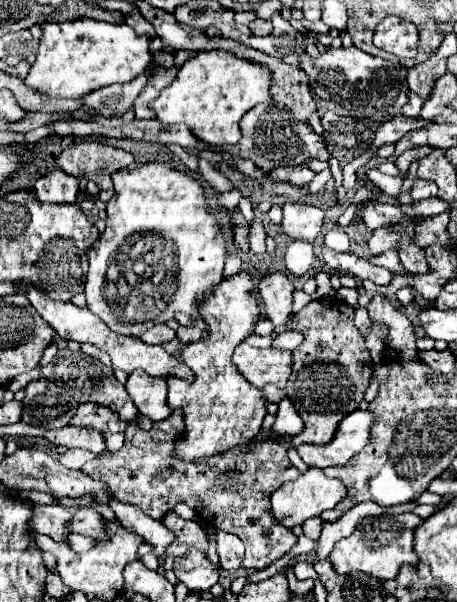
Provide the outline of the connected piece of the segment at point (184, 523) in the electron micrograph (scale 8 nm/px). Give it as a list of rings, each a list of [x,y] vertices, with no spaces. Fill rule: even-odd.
[[[173,511],[163,517],[163,523],[169,531],[175,533],[175,541],[169,547],[169,555],[185,555],[187,549],[199,549],[201,553],[207,553],[209,549],[209,535],[207,531],[197,523],[189,519],[181,519]]]

